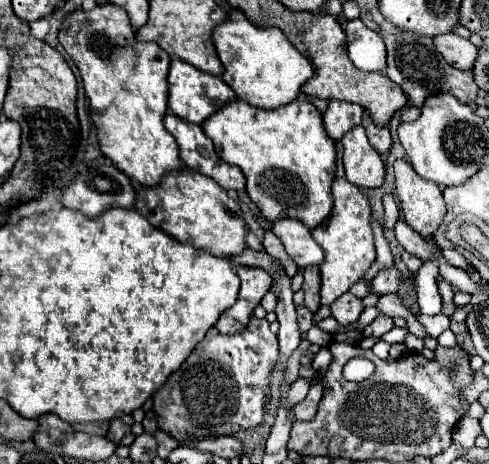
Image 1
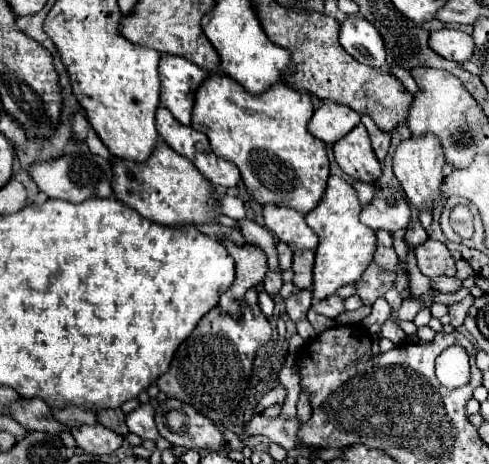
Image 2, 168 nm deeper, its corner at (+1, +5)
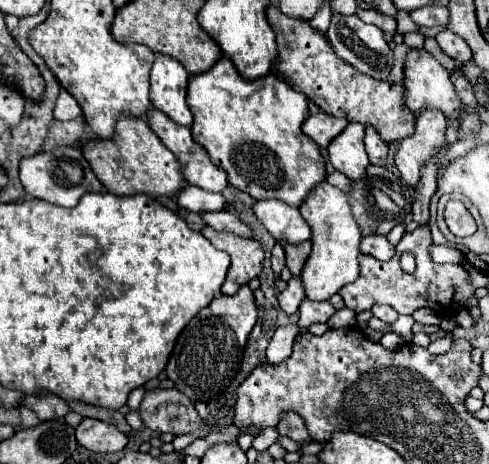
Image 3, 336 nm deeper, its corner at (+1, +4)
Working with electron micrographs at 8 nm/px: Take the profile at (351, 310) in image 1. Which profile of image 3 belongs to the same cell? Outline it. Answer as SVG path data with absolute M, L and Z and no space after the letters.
M303 300L299 306L299 326L307 328L315 322L327 322L335 314L335 308L331 306L329 300L325 302L313 302L313 300Z

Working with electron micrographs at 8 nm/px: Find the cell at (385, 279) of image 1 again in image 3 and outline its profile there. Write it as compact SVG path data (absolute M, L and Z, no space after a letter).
M365 236L361 240L361 250L363 254L369 254L377 260L391 260L395 256L395 246L389 244L385 236Z

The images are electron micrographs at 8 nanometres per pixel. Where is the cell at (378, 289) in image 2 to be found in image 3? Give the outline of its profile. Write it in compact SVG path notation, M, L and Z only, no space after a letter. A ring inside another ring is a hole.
M419 226L413 232L407 232L401 242L397 244L397 254L389 262L381 262L373 256L361 254L361 274L353 284L347 284L339 290L341 298L345 300L345 306L353 310L355 314L363 310L371 310L373 304L389 304L399 314L413 314L417 308L433 308L437 314L453 314L455 308L463 308L467 298L473 296L473 286L469 284L467 272L459 264L435 264L429 258L431 248L431 232L427 226ZM405 252L413 252L417 258L417 270L413 274L407 274L399 266L399 258Z

